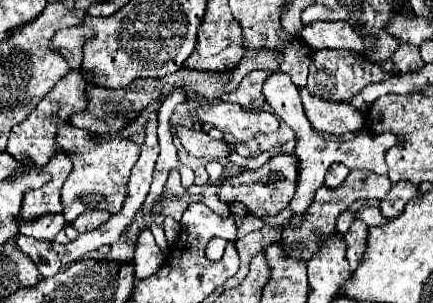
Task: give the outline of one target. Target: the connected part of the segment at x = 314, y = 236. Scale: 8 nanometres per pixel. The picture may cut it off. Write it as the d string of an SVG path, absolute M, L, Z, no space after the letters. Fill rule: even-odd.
M353 170L345 179L339 188L331 190L330 188L321 187L317 190L313 204L307 208L307 212L299 218L291 216L281 230L281 243L284 254L287 258L295 258L295 260L311 260L319 249L320 243L325 236L336 234L337 216L349 208L349 204L353 204L358 200L377 199L383 200L387 196L387 192L391 190L391 180L387 176L377 176L373 172L363 172L363 170Z

